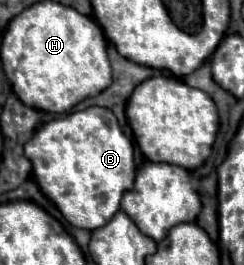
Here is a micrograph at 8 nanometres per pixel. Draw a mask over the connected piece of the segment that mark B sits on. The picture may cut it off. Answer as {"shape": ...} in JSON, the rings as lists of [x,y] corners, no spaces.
{"shape":[[[87,107],[45,123],[27,141],[25,157],[33,165],[41,191],[79,229],[93,231],[105,225],[119,211],[121,195],[135,179],[133,142],[121,131],[113,111],[105,107]]]}

